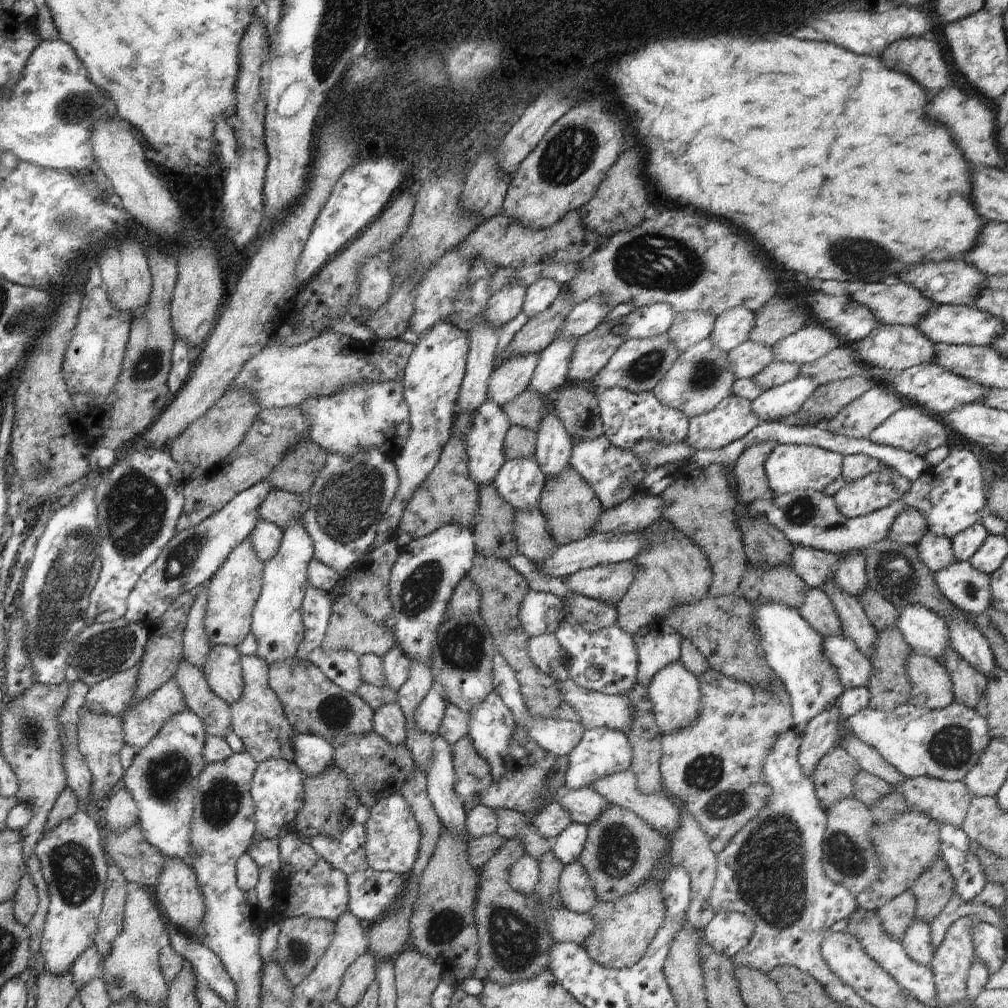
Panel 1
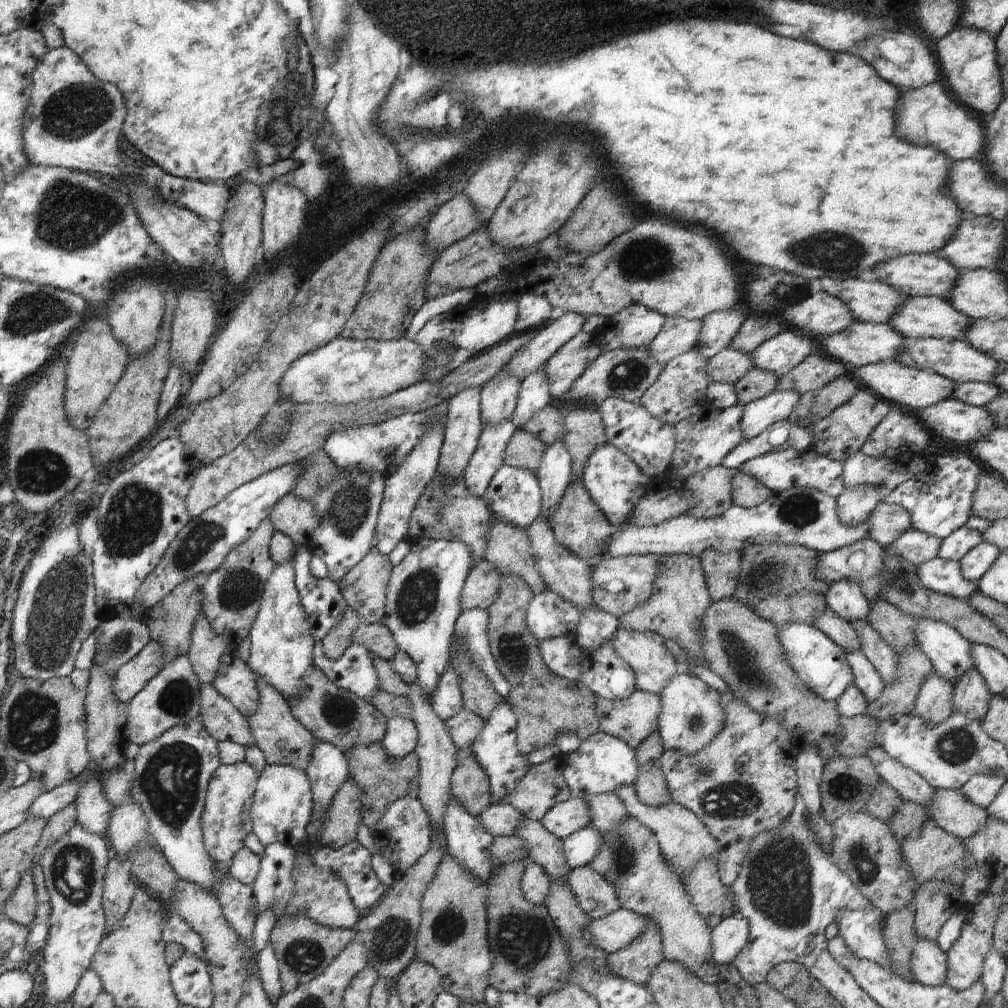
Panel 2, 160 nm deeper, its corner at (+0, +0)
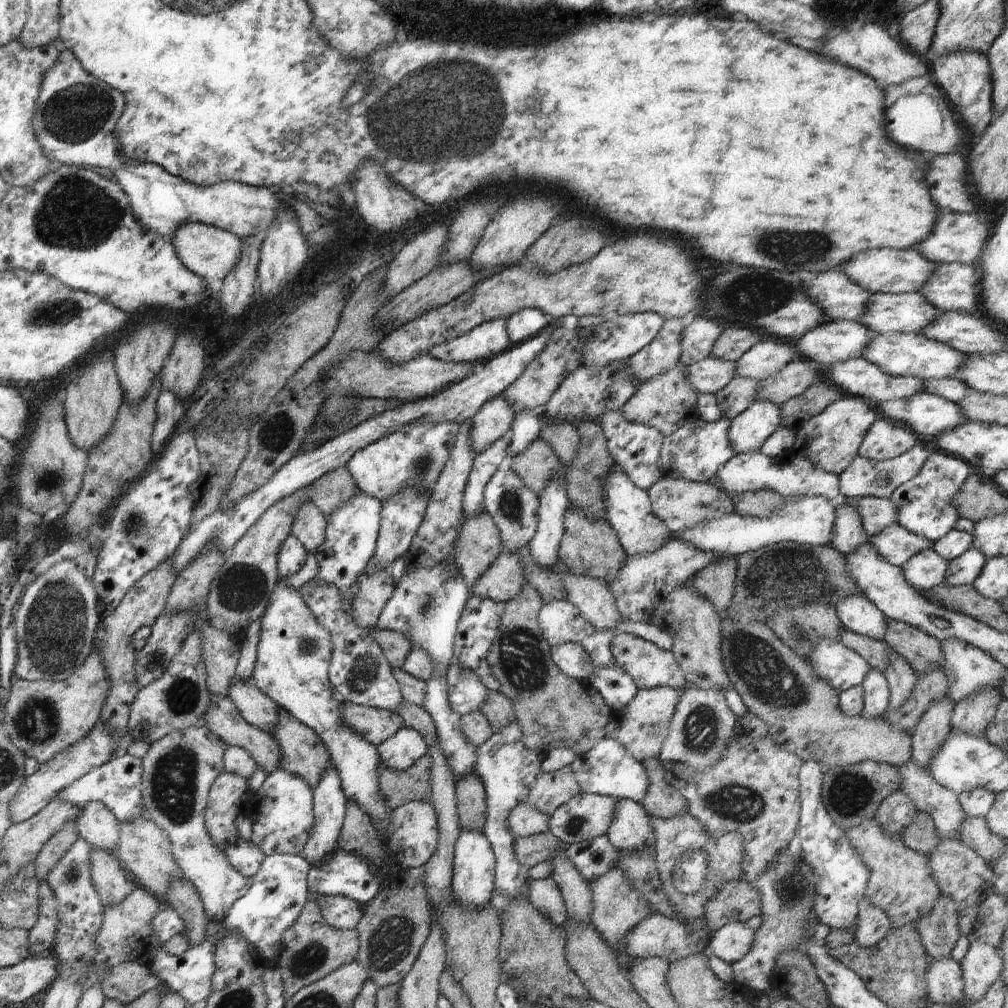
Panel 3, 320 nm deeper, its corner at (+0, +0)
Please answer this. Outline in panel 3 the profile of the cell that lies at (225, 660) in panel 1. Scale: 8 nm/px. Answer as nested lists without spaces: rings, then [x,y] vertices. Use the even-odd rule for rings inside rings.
[[[238,674],[232,676],[232,682],[228,686],[228,696],[244,720],[262,732],[272,732],[276,726],[277,705],[266,695],[251,678],[238,678]]]

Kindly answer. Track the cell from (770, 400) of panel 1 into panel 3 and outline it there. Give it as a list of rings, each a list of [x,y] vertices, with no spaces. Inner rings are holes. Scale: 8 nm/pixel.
[[[758,400],[731,420],[728,440],[736,455],[760,451],[764,440],[780,426],[780,407],[768,400]]]

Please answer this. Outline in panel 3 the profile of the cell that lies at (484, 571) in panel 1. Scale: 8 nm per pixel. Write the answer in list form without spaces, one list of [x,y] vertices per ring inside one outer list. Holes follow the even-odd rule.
[[[528,583],[522,586],[516,598],[505,603],[487,662],[500,682],[499,692],[512,702],[522,743],[528,752],[539,755],[556,748],[566,748],[578,756],[606,737],[605,729],[612,711],[594,686],[566,676],[552,662],[551,647],[538,628],[537,617],[542,604],[538,590]]]

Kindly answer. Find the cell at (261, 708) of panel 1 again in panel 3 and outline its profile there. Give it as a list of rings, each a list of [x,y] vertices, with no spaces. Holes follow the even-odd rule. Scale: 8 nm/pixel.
[[[277,706],[276,710],[276,726],[272,728],[272,732],[268,732],[280,746],[280,762],[278,766],[285,772],[290,774],[296,774],[304,780],[310,789],[314,789],[314,786],[318,786],[318,782],[322,779],[322,776],[326,774],[326,768],[328,768],[328,762],[331,762],[330,754],[322,742],[322,738],[309,728],[299,722],[288,712],[283,710],[282,706]]]

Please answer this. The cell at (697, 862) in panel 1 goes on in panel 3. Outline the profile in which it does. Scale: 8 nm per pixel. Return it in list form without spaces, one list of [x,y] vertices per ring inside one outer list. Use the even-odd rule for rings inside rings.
[[[742,879],[722,882],[718,894],[706,902],[704,920],[710,932],[714,932],[727,923],[741,921],[746,923],[760,911],[758,892],[750,883]]]

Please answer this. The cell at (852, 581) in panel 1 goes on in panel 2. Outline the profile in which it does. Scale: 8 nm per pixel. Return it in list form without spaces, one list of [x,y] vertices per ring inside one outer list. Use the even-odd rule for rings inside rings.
[[[850,578],[834,582],[825,595],[825,603],[829,610],[834,610],[848,623],[867,620],[870,614],[870,603],[862,592],[862,586]]]

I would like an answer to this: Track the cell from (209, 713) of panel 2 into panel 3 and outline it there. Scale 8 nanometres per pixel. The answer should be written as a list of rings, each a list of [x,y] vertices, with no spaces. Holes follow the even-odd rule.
[[[222,694],[211,695],[208,709],[206,710],[205,720],[207,727],[215,736],[218,736],[227,746],[244,748],[254,758],[257,766],[264,768],[268,774],[279,769],[280,762],[280,746],[278,742],[266,732],[262,732],[260,728],[252,726],[244,720],[244,716],[240,714],[240,710],[236,708],[234,702],[229,696]]]

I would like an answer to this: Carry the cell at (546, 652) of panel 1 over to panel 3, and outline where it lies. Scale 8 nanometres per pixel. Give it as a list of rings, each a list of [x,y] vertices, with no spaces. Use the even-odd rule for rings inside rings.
[[[566,642],[552,646],[550,656],[558,670],[576,680],[588,682],[594,671],[592,660],[580,643]]]

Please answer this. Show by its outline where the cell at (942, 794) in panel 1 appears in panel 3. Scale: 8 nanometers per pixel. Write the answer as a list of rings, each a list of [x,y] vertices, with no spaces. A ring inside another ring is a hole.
[[[965,814],[960,839],[965,846],[974,850],[986,864],[996,862],[1004,856],[1004,839],[999,838],[990,828],[985,817],[974,817]]]

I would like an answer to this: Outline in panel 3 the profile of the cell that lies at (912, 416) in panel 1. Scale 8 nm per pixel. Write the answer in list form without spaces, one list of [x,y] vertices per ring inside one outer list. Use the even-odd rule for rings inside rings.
[[[880,415],[866,432],[858,455],[874,461],[893,459],[910,450],[916,443],[917,436],[910,428]]]

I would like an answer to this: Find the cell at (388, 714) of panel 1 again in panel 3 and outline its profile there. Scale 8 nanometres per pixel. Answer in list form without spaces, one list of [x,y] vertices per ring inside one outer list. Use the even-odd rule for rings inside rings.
[[[404,726],[375,747],[379,759],[386,762],[386,766],[390,769],[395,770],[406,770],[408,766],[412,766],[418,758],[422,758],[428,752],[425,739],[416,730]]]

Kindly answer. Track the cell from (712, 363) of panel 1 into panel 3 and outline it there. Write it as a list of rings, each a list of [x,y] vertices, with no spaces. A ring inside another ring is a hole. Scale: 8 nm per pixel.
[[[678,362],[672,370],[656,376],[649,382],[642,383],[636,390],[636,394],[622,406],[621,410],[624,418],[628,418],[630,422],[646,424],[666,437],[683,426],[688,419],[698,414],[697,396],[698,394],[692,390],[692,386],[688,382],[686,366],[682,362]]]

